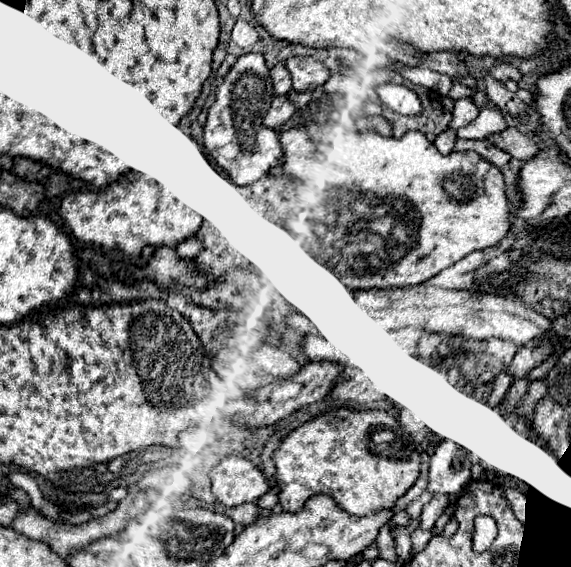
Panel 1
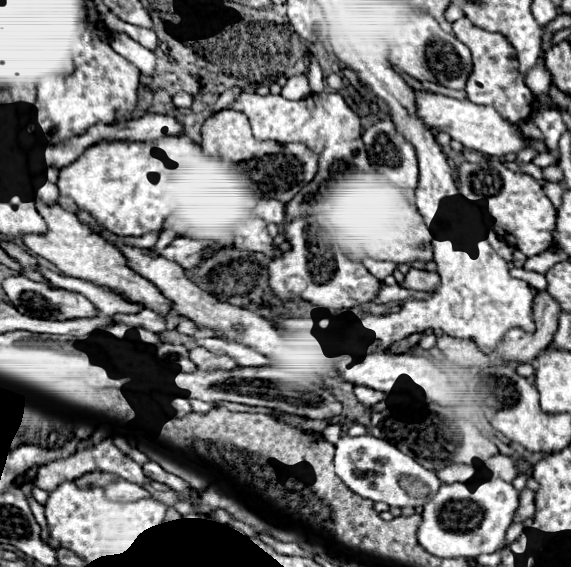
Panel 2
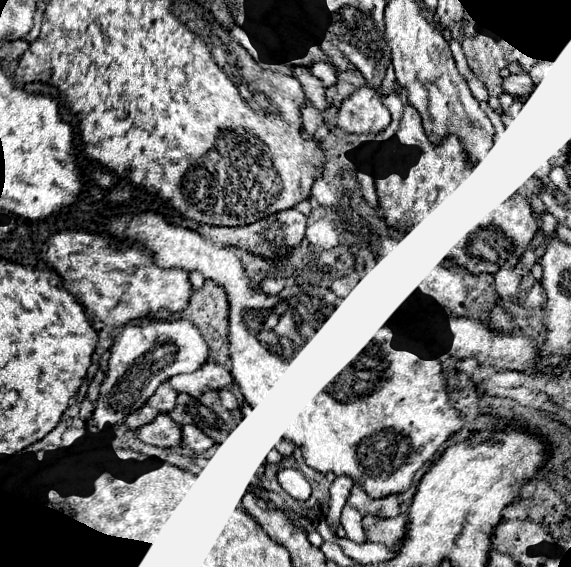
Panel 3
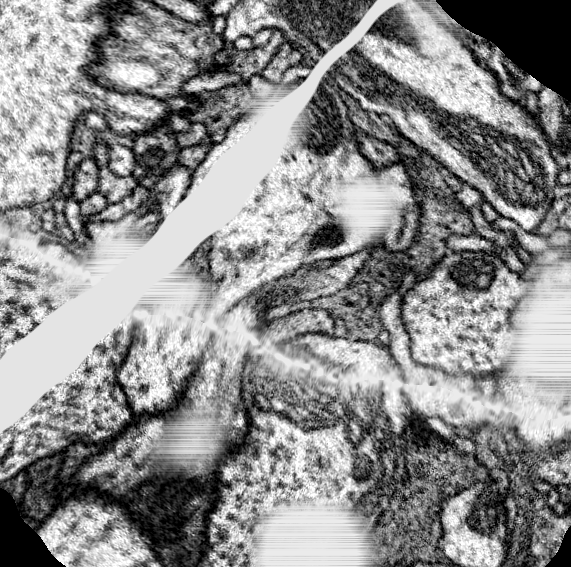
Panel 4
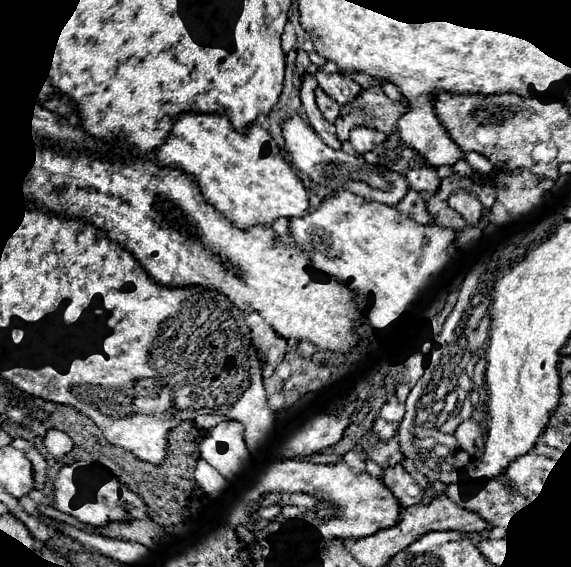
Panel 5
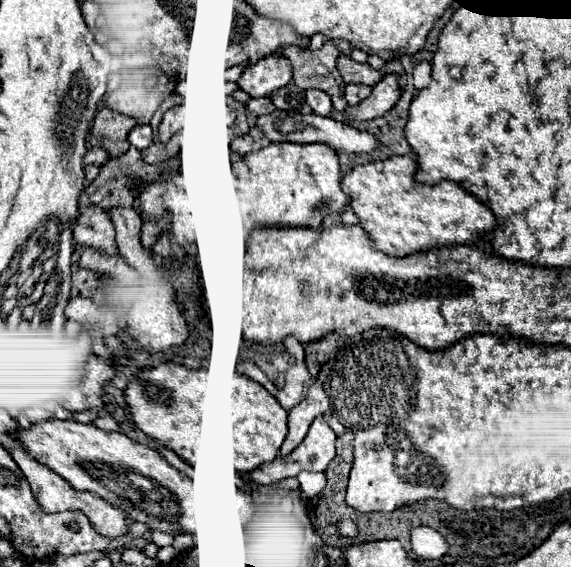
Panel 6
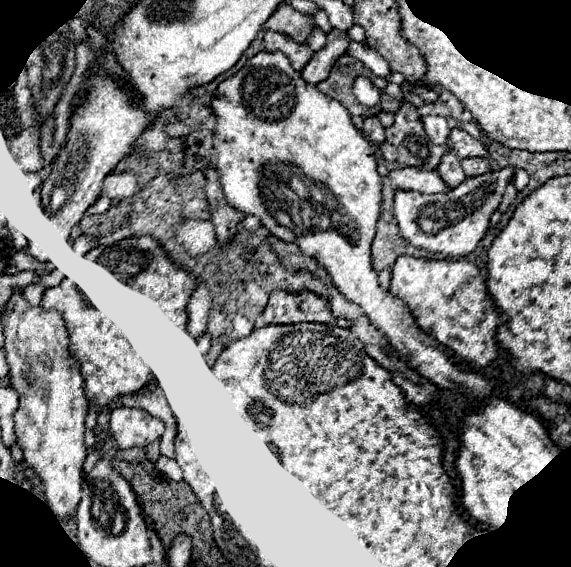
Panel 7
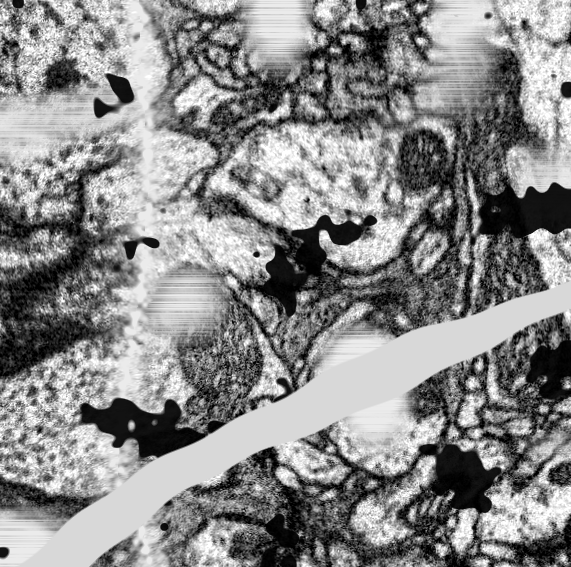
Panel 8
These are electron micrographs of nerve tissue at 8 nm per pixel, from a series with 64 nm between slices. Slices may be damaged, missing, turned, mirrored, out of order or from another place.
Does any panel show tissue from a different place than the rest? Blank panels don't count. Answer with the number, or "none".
2

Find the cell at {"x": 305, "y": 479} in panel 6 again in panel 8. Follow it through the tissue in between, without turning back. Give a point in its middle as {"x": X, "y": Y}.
{"x": 284, "y": 474}

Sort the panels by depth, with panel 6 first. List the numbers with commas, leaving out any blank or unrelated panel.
6, 5, 8, 4, 7, 3, 1

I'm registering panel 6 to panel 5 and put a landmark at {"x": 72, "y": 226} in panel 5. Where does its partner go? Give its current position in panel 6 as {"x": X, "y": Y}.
{"x": 527, "y": 342}

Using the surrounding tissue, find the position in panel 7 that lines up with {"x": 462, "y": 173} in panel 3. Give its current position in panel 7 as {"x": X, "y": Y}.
{"x": 65, "y": 329}

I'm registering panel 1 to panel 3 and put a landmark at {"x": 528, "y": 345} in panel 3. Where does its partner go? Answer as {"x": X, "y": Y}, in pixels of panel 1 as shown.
{"x": 486, "y": 324}

